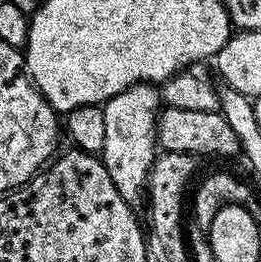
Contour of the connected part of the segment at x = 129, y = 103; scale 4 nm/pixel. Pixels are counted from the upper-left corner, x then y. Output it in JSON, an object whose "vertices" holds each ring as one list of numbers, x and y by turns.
{"vertices":[[144,80,128,86,101,106,103,121,107,123,100,157,111,180,129,206,138,207,144,201,150,169,157,155,157,120,163,109,163,99,156,85]]}

